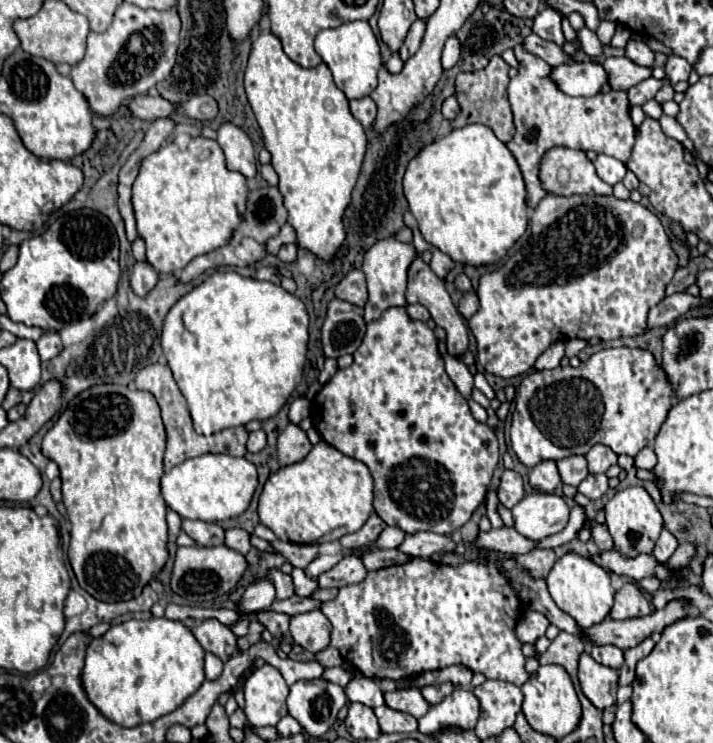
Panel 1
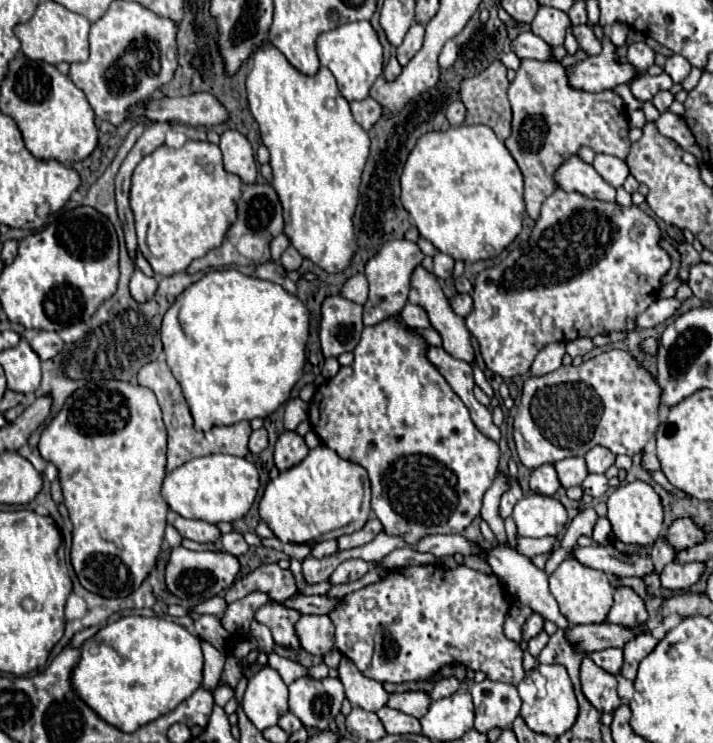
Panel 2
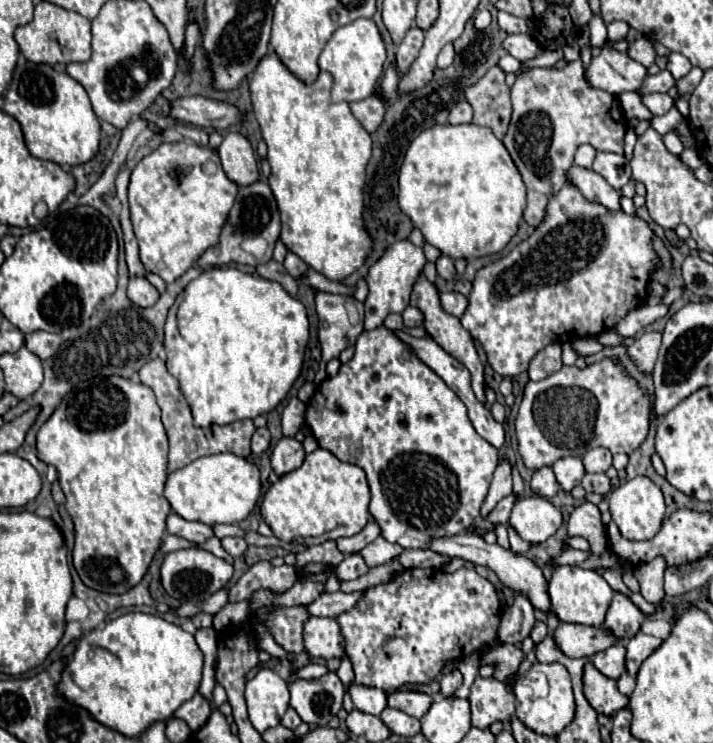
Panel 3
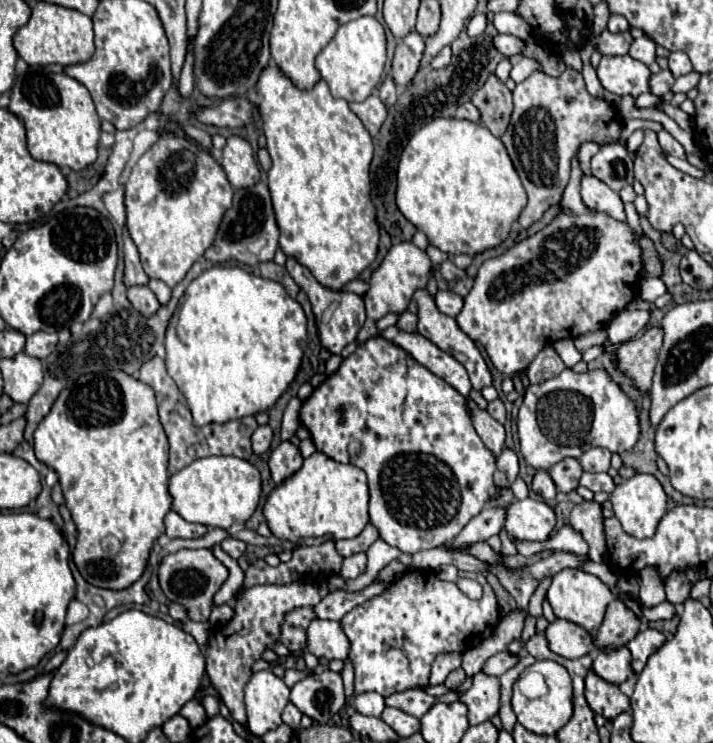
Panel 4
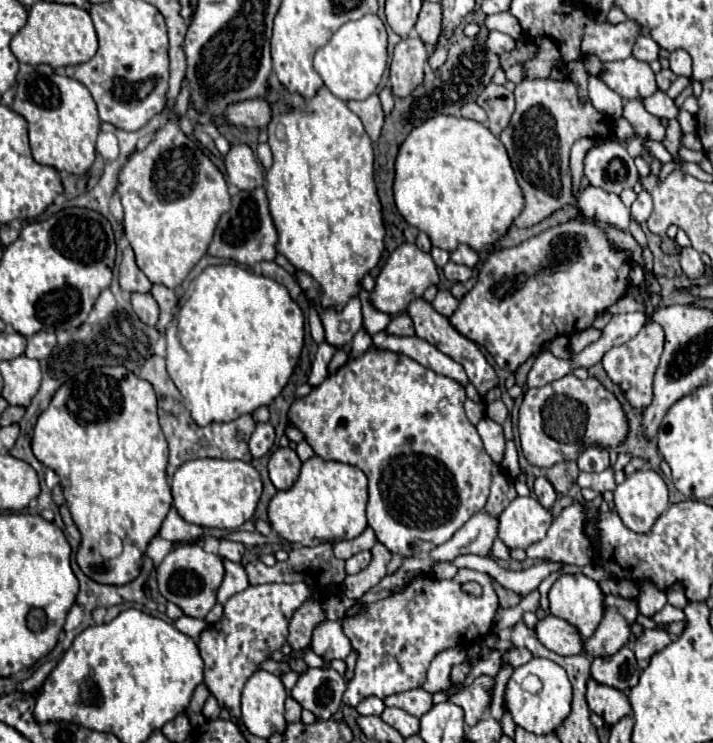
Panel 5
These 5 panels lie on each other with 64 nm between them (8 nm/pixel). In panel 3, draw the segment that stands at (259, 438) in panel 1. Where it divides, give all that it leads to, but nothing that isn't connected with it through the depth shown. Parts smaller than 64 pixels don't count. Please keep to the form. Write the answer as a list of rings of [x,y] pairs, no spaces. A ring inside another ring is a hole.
[[[258,428],[254,432],[254,436],[252,436],[252,452],[254,454],[262,454],[262,452],[268,450],[268,446],[270,446],[270,432],[268,432],[268,428]]]

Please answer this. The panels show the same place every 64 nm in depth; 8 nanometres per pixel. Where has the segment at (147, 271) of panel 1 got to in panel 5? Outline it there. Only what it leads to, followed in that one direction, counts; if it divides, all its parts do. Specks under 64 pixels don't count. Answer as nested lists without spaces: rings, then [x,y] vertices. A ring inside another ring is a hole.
[[[132,294],[130,298],[140,322],[144,322],[146,326],[154,326],[158,322],[158,304],[152,298],[152,294]]]

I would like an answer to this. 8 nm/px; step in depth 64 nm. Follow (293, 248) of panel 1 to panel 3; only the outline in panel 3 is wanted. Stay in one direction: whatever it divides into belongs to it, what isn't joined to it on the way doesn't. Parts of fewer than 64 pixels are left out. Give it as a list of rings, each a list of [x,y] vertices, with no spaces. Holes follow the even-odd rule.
[[[288,252],[286,254],[286,260],[284,260],[284,268],[290,272],[290,276],[292,278],[296,278],[296,280],[300,280],[300,278],[304,278],[306,276],[306,272],[308,272],[308,266],[294,254],[294,252]]]

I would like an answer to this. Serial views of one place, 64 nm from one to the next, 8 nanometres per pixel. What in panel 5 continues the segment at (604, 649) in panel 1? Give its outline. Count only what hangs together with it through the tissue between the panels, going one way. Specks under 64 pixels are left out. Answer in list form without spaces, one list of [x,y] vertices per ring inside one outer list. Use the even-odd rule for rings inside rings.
[[[624,646],[616,654],[606,658],[594,658],[592,660],[592,678],[598,684],[616,688],[620,692],[634,688],[640,678],[640,666],[636,662],[636,656],[632,648]]]

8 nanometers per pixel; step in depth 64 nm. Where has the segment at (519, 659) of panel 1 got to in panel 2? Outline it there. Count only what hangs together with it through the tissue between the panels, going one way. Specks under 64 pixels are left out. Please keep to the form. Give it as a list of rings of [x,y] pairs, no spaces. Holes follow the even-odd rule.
[[[440,564],[408,566],[390,570],[380,582],[356,590],[344,598],[344,604],[340,604],[336,612],[330,612],[330,618],[336,626],[336,648],[346,658],[350,658],[366,678],[372,678],[380,684],[430,680],[440,672],[440,668],[448,664],[464,664],[474,672],[486,672],[490,680],[514,686],[524,678],[522,648],[518,642],[508,640],[502,632],[510,604],[496,576],[480,574],[464,564],[454,570],[442,568]]]

